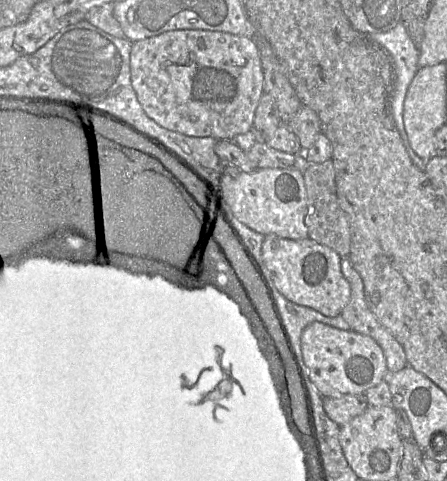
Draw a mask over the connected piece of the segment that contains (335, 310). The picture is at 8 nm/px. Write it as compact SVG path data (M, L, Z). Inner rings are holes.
M265 235L263 261L275 287L288 300L310 307L325 316L336 317L350 299L350 284L341 271L341 256L331 248L310 238L289 239Z

